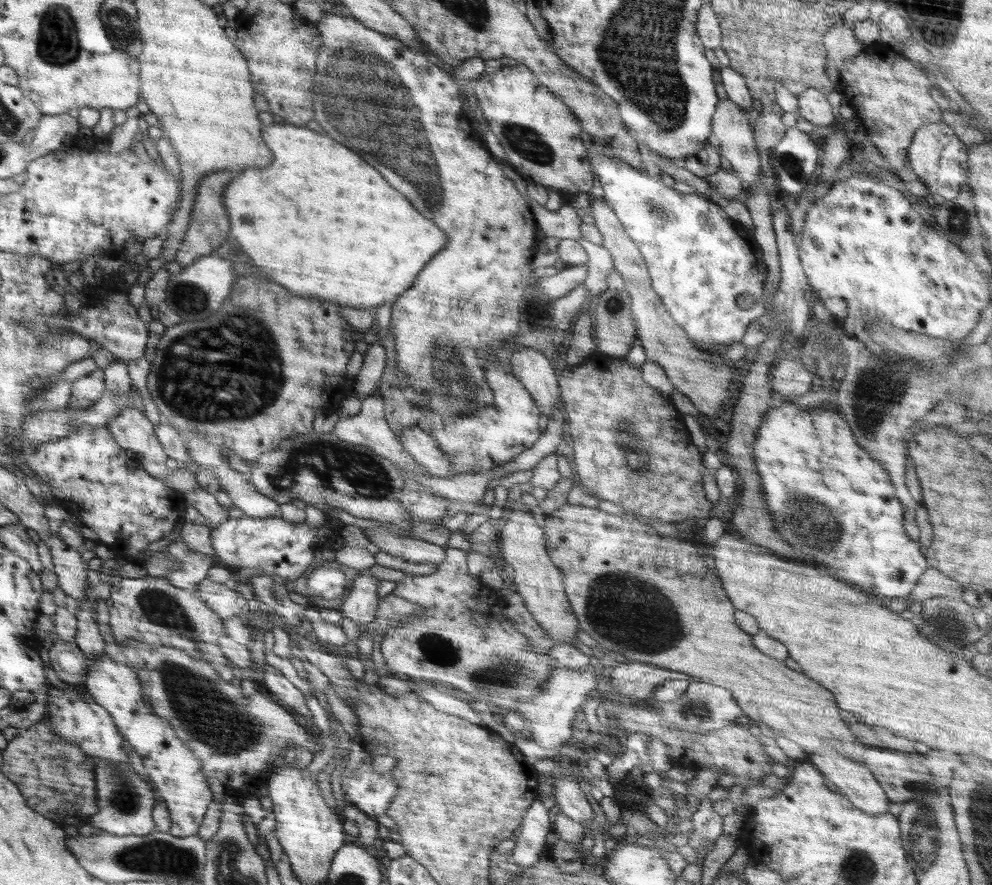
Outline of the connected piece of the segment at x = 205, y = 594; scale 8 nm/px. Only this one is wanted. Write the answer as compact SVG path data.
M202 580L198 586L199 598L222 619L244 615L248 619L248 604L230 584Z

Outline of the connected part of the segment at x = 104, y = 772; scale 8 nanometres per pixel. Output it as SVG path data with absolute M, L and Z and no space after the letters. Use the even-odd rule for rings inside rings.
M98 760L96 763L96 786L99 812L93 814L91 830L109 832L116 836L144 836L155 830L152 809L159 803L154 797L151 786L142 781L130 763L114 764L110 760Z

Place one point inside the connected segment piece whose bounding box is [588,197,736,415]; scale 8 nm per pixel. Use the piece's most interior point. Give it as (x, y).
(700, 374)

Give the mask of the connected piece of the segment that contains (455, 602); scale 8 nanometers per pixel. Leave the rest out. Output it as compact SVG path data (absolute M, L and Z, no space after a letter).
M448 548L444 551L445 558L442 565L438 567L436 572L433 572L430 575L418 576L417 574L408 574L404 576L402 581L396 582L396 588L393 590L392 594L394 596L400 596L402 600L406 600L406 602L410 602L410 604L416 604L421 608L421 612L417 612L413 616L409 616L405 622L402 622L396 628L391 628L387 634L383 637L380 644L380 652L382 656L386 656L386 666L390 666L390 668L394 668L394 670L398 670L400 672L400 666L402 666L402 672L404 672L404 676L408 676L408 672L410 672L410 678L416 678L414 676L414 656L416 656L416 660L418 660L418 664L420 664L420 676L418 678L428 678L428 683L432 681L432 678L436 680L436 682L450 682L454 688L460 688L460 690L464 690L464 692L468 692L473 700L473 698L480 698L480 700L484 700L487 703L494 704L497 706L501 706L502 708L509 708L512 711L517 711L517 702L522 700L523 698L531 698L531 696L538 696L543 691L543 684L546 682L546 679L549 677L549 674L552 673L552 669L556 668L556 662L550 658L547 654L538 654L538 652L534 652L533 648L529 645L529 638L524 636L520 631L515 629L514 623L511 620L507 619L505 614L502 614L502 606L498 604L498 602L502 602L501 600L496 600L494 604L490 604L488 600L482 600L480 596L474 596L476 592L474 592L474 586L478 584L480 588L482 588L482 582L479 578L475 578L470 575L467 570L468 556L467 552L462 550L456 550L456 548Z

